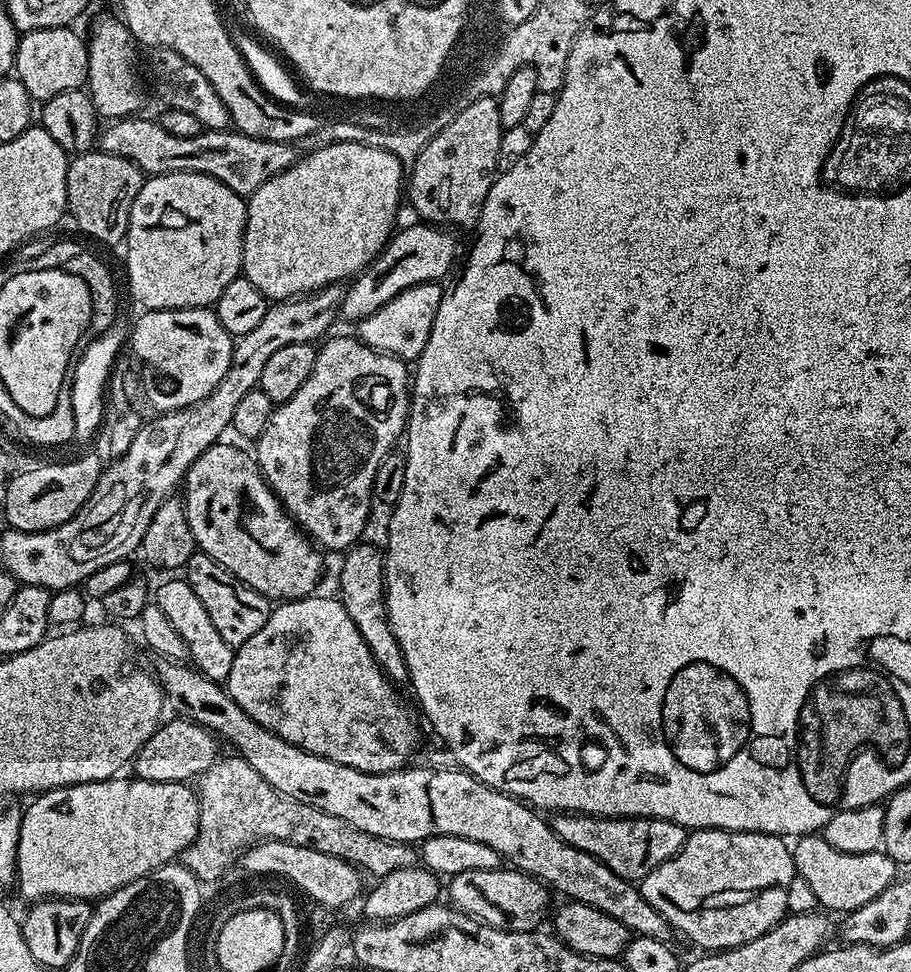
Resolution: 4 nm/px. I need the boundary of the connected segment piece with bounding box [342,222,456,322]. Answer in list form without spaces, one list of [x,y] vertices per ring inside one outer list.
[[[415,222],[409,228],[393,231],[384,249],[375,260],[347,285],[342,305],[342,316],[353,322],[365,320],[374,310],[382,310],[390,298],[419,284],[443,281],[443,276],[456,260],[456,240],[451,231],[427,222]]]

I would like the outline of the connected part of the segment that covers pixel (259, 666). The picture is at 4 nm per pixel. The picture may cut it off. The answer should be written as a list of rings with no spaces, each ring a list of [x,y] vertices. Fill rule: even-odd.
[[[320,595],[277,603],[266,626],[262,626],[250,642],[233,651],[226,681],[230,698],[234,698],[238,707],[246,710],[258,726],[266,726],[266,730],[278,734],[278,738],[286,738],[286,742],[297,744],[310,754],[342,762],[342,766],[354,766],[354,770],[363,772],[403,769],[420,744],[417,713],[411,703],[404,704],[392,681],[386,679],[378,662],[374,662],[370,646],[366,646],[362,634],[358,634],[358,626],[354,626],[350,614],[346,614],[344,603],[335,595]]]

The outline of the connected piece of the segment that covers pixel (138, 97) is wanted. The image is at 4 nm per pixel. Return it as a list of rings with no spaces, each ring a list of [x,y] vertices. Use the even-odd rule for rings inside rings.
[[[119,15],[116,16],[98,17],[92,24],[92,33],[87,33],[87,83],[96,111],[101,117],[132,118],[144,104],[144,88],[140,85],[141,49],[130,34],[127,23]]]

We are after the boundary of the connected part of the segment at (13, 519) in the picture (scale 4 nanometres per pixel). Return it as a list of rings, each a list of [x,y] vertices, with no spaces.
[[[80,456],[73,464],[43,464],[31,468],[26,474],[18,474],[18,478],[9,480],[3,489],[4,516],[8,519],[8,528],[17,528],[23,532],[45,532],[62,526],[62,522],[74,518],[74,514],[78,514],[86,498],[90,498],[102,471],[102,463],[100,464],[96,456]]]

